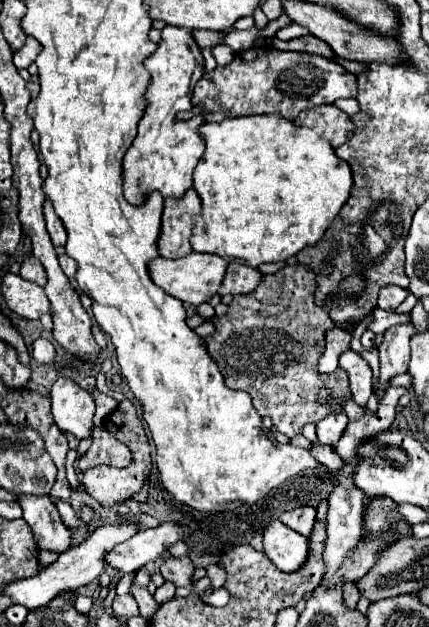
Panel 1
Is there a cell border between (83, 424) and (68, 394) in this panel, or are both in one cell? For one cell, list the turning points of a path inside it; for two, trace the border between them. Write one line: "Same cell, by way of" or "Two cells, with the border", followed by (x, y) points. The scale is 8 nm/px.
Same cell, by way of (74, 409)

